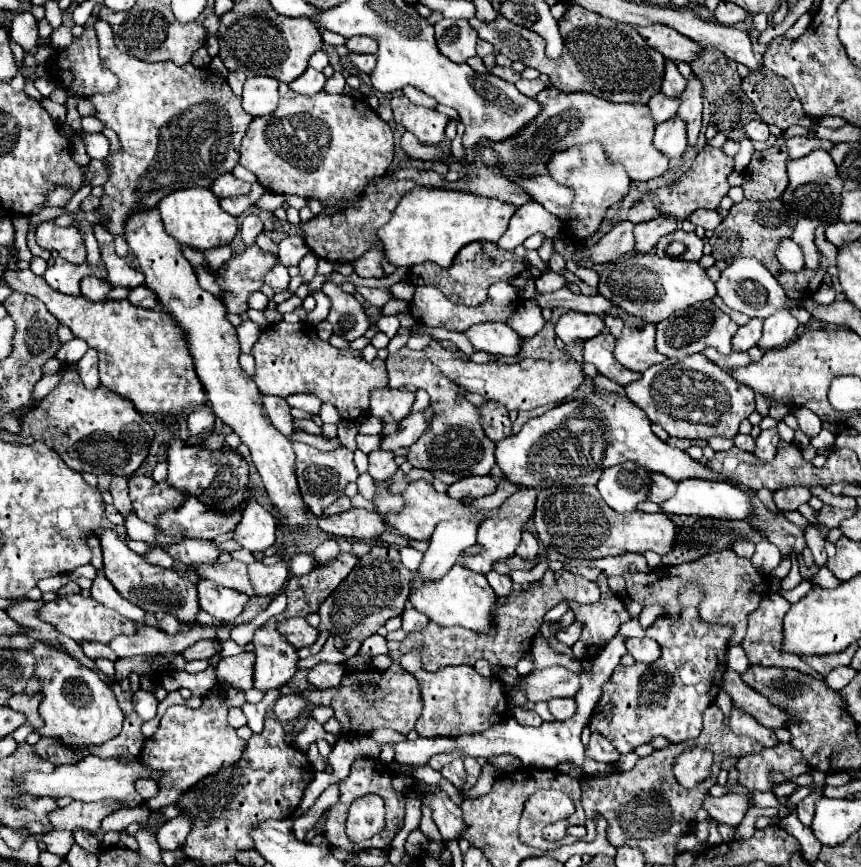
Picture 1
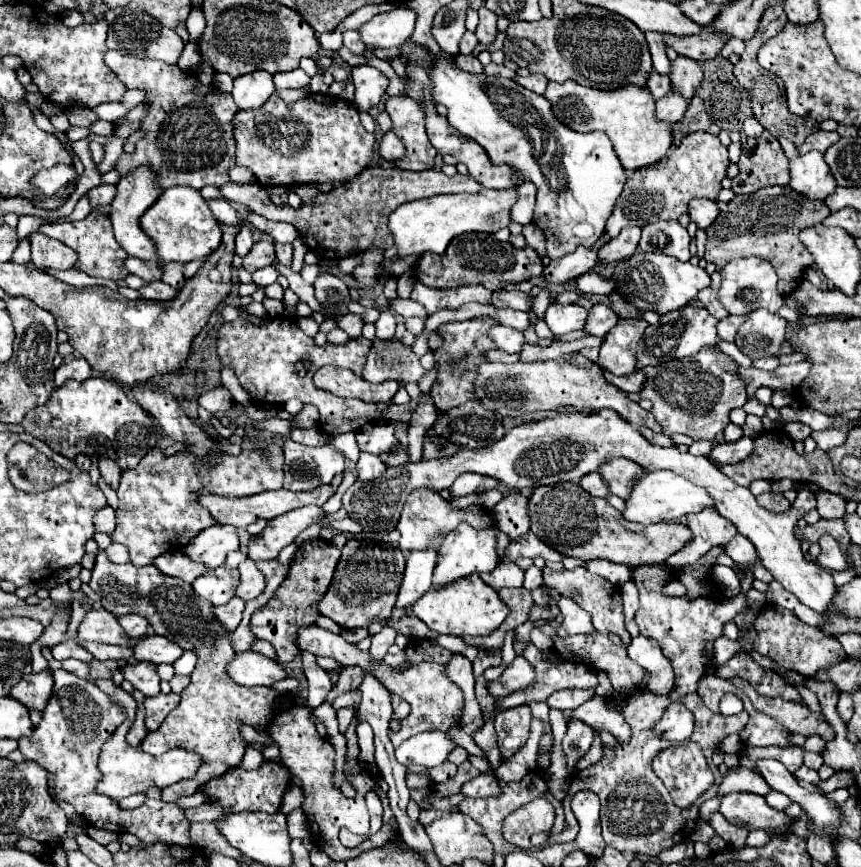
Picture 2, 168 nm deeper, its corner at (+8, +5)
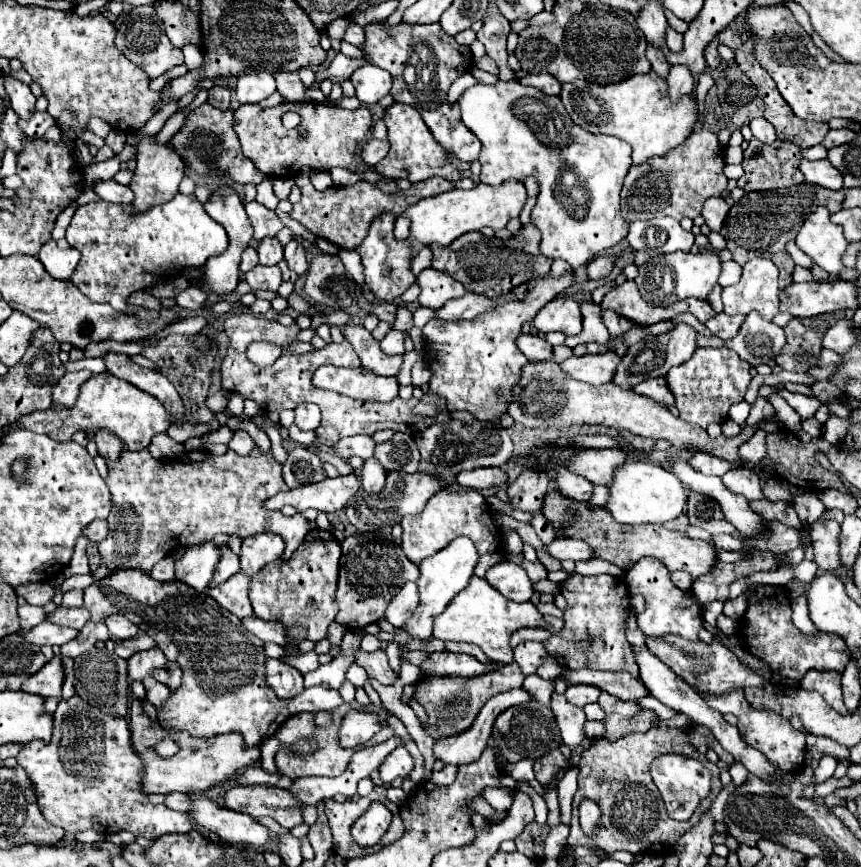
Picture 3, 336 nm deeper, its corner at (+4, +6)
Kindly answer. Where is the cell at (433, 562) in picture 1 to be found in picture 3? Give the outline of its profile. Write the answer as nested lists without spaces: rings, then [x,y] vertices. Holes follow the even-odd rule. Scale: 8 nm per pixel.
[[[407,582],[399,594],[391,600],[387,612],[385,612],[385,620],[389,620],[393,626],[403,626],[417,610],[419,606],[419,590],[417,590],[417,582]]]

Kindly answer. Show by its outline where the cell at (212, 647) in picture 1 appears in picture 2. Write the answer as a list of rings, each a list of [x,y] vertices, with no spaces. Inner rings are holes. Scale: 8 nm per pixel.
[[[145,635],[133,645],[133,657],[137,661],[151,661],[151,663],[173,663],[183,655],[183,649],[175,643],[159,637],[159,635]]]

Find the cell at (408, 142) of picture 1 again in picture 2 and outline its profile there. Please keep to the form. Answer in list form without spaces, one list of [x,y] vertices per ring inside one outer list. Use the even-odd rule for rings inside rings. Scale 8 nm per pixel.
[[[393,131],[385,133],[383,139],[381,139],[381,143],[379,143],[377,153],[379,153],[379,157],[385,159],[385,161],[395,161],[395,159],[403,157],[403,145],[401,145],[401,139],[399,139]]]

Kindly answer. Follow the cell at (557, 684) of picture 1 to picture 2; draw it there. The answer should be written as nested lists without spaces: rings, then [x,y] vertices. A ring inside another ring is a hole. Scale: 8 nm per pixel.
[[[515,657],[509,667],[501,673],[499,679],[487,683],[487,691],[489,695],[493,695],[495,699],[501,699],[513,691],[525,689],[527,685],[531,685],[535,679],[535,671],[533,667],[525,661],[525,657]]]

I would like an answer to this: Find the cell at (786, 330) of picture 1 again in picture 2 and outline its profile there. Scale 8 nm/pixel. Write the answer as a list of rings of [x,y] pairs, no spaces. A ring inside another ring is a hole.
[[[765,309],[751,311],[747,321],[737,329],[735,345],[749,359],[773,357],[779,353],[785,339],[787,321]]]

